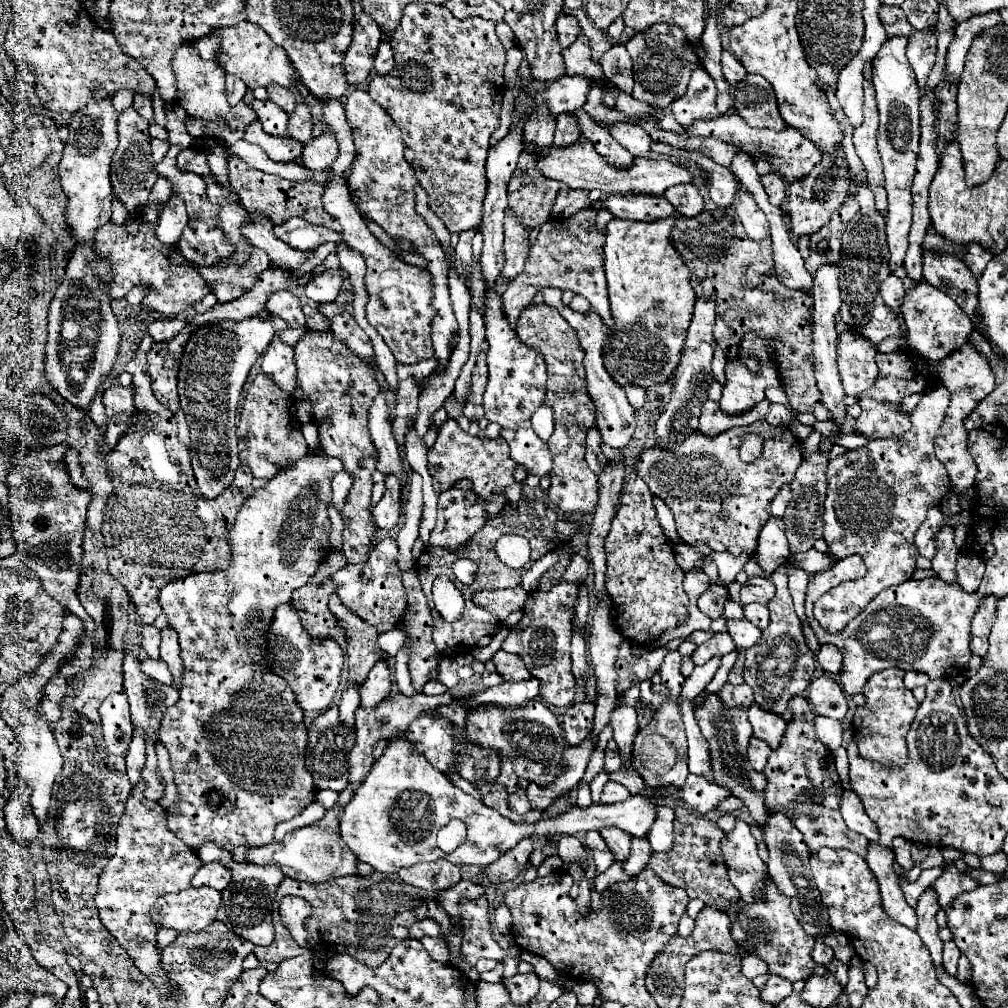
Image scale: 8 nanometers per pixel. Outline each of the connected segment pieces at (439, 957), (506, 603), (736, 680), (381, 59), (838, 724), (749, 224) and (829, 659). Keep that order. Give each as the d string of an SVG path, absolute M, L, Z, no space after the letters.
M425 936L421 938L425 950L429 952L429 956L437 962L449 962L449 948L445 944L443 938L431 938L431 936Z
M515 586L515 588L507 588L507 590L493 590L493 592L477 592L473 596L473 600L487 608L489 612L493 612L501 624L505 624L509 612L513 610L521 610L523 604L525 604L525 598L527 598L527 592L521 588L521 586Z
M739 650L739 658L737 658L735 666L729 672L729 678L727 678L729 684L743 684L743 676L741 676L743 674L743 652L745 650Z
M381 42L377 56L375 56L375 72L377 74L387 74L393 68L393 52L389 42Z
M815 716L815 734L829 750L835 750L843 742L843 738L841 738L843 722L841 720L829 720L825 716Z
M745 188L739 190L739 200L735 202L735 210L737 210L739 220L743 222L745 232L751 240L761 242L769 236L769 222L767 222L763 210L755 204L753 196Z
M823 644L817 654L817 662L825 672L839 674L841 672L841 652L831 644Z

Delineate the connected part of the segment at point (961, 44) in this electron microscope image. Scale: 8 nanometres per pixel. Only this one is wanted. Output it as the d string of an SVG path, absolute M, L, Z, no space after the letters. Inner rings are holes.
M989 12L985 16L973 16L973 18L957 24L946 57L946 69L953 78L959 78L961 76L965 64L965 54L967 54L973 38L981 30L991 28L995 24L999 24L999 22L1001 22L999 14L997 12Z

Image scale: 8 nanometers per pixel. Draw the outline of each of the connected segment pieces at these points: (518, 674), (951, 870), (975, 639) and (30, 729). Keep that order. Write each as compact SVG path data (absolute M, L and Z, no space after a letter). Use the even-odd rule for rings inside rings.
M497 650L493 656L493 662L499 670L499 674L507 680L507 682L519 682L519 680L529 680L529 670L525 668L525 662L521 660L521 656L513 656L509 652Z
M952 847L942 848L944 858L945 874L939 877L935 884L931 884L931 888L937 892L937 902L941 908L947 908L951 900L955 900L961 892L973 890L979 884L974 879L959 871L953 861L962 857L962 853Z
M987 596L981 602L981 606L973 618L973 624L971 624L971 650L973 650L973 654L977 654L981 658L987 656L987 650L989 650L987 640L989 640L995 608L997 608L997 598Z
M23 710L21 714L21 724L23 730L19 734L19 744L21 744L21 756L17 758L17 772L21 774L21 778L31 786L33 796L31 796L31 804L33 804L33 814L37 816L39 822L47 820L49 814L49 804L51 804L51 788L55 784L55 778L61 772L63 766L63 756L57 748L57 742L53 738L53 732L47 726L47 720L41 714L35 714L31 710Z

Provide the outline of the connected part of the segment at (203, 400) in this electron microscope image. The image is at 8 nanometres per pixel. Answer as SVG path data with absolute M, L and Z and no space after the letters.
M265 314L245 318L241 322L225 320L197 328L187 344L179 368L179 400L191 428L191 466L201 494L217 498L233 480L239 466L235 416L243 384L253 362L265 352L275 336L275 326Z

